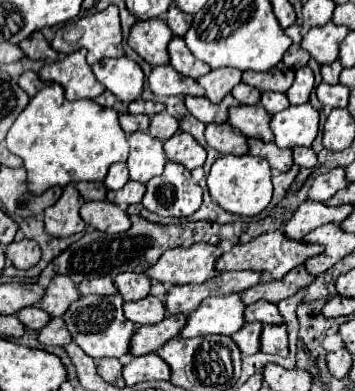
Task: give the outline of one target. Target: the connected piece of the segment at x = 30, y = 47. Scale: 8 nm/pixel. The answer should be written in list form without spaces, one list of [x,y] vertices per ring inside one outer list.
[[[35,31],[31,37],[21,41],[19,47],[29,59],[43,59],[43,61],[57,61],[59,59],[59,53],[49,45],[49,41],[45,39],[45,35],[41,31]]]

